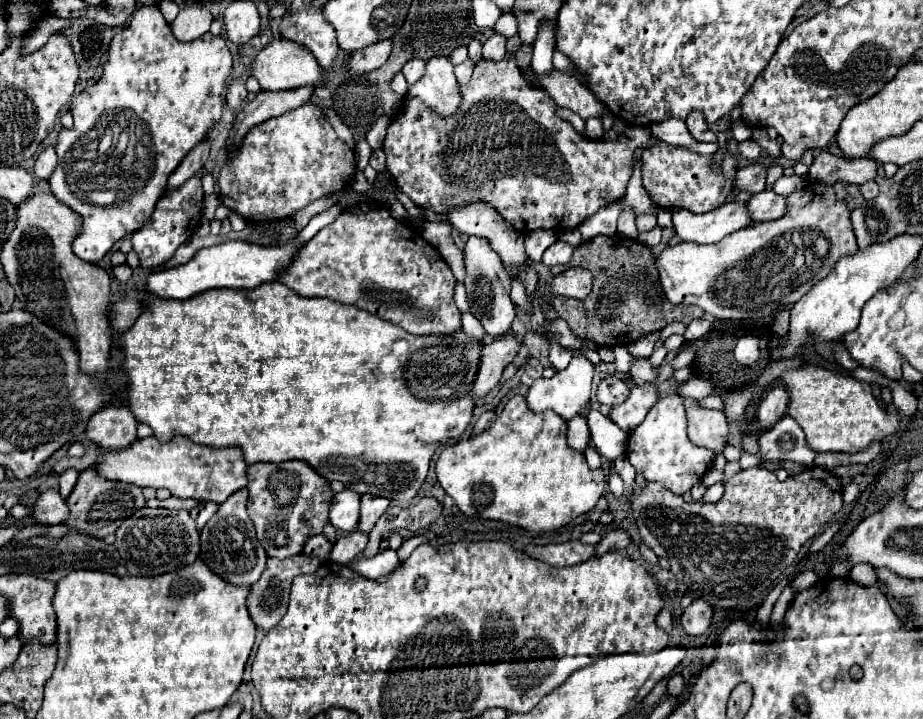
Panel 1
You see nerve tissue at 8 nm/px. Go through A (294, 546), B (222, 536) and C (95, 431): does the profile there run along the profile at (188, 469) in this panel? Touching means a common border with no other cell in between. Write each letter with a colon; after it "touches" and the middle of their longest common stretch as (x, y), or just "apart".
A: touches (247, 477)
B: touches (232, 494)
C: touches (129, 444)

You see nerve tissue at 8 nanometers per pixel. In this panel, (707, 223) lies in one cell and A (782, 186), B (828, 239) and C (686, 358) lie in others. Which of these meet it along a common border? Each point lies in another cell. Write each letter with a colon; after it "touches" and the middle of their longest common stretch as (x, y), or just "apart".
A: apart
B: touches (718, 240)
C: apart

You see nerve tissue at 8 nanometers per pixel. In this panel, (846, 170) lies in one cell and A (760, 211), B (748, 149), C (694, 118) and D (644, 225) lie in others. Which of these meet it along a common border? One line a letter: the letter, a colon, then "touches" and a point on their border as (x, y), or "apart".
A: apart
B: apart
C: apart
D: apart

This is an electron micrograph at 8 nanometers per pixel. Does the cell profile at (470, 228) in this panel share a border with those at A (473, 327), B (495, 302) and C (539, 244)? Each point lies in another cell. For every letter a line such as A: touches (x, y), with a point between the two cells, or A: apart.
A: apart
B: touches (490, 245)
C: touches (524, 249)

